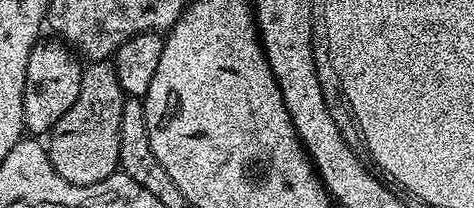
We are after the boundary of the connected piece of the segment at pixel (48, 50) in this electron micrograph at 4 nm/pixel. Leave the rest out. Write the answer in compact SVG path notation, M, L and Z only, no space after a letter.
M39 40L34 46L32 55L28 55L28 75L24 91L24 125L29 132L31 129L34 132L31 134L34 135L49 134L60 119L60 115L64 115L64 111L68 111L68 107L76 103L76 95L80 95L83 66L78 65L79 58L61 40L46 40Z

